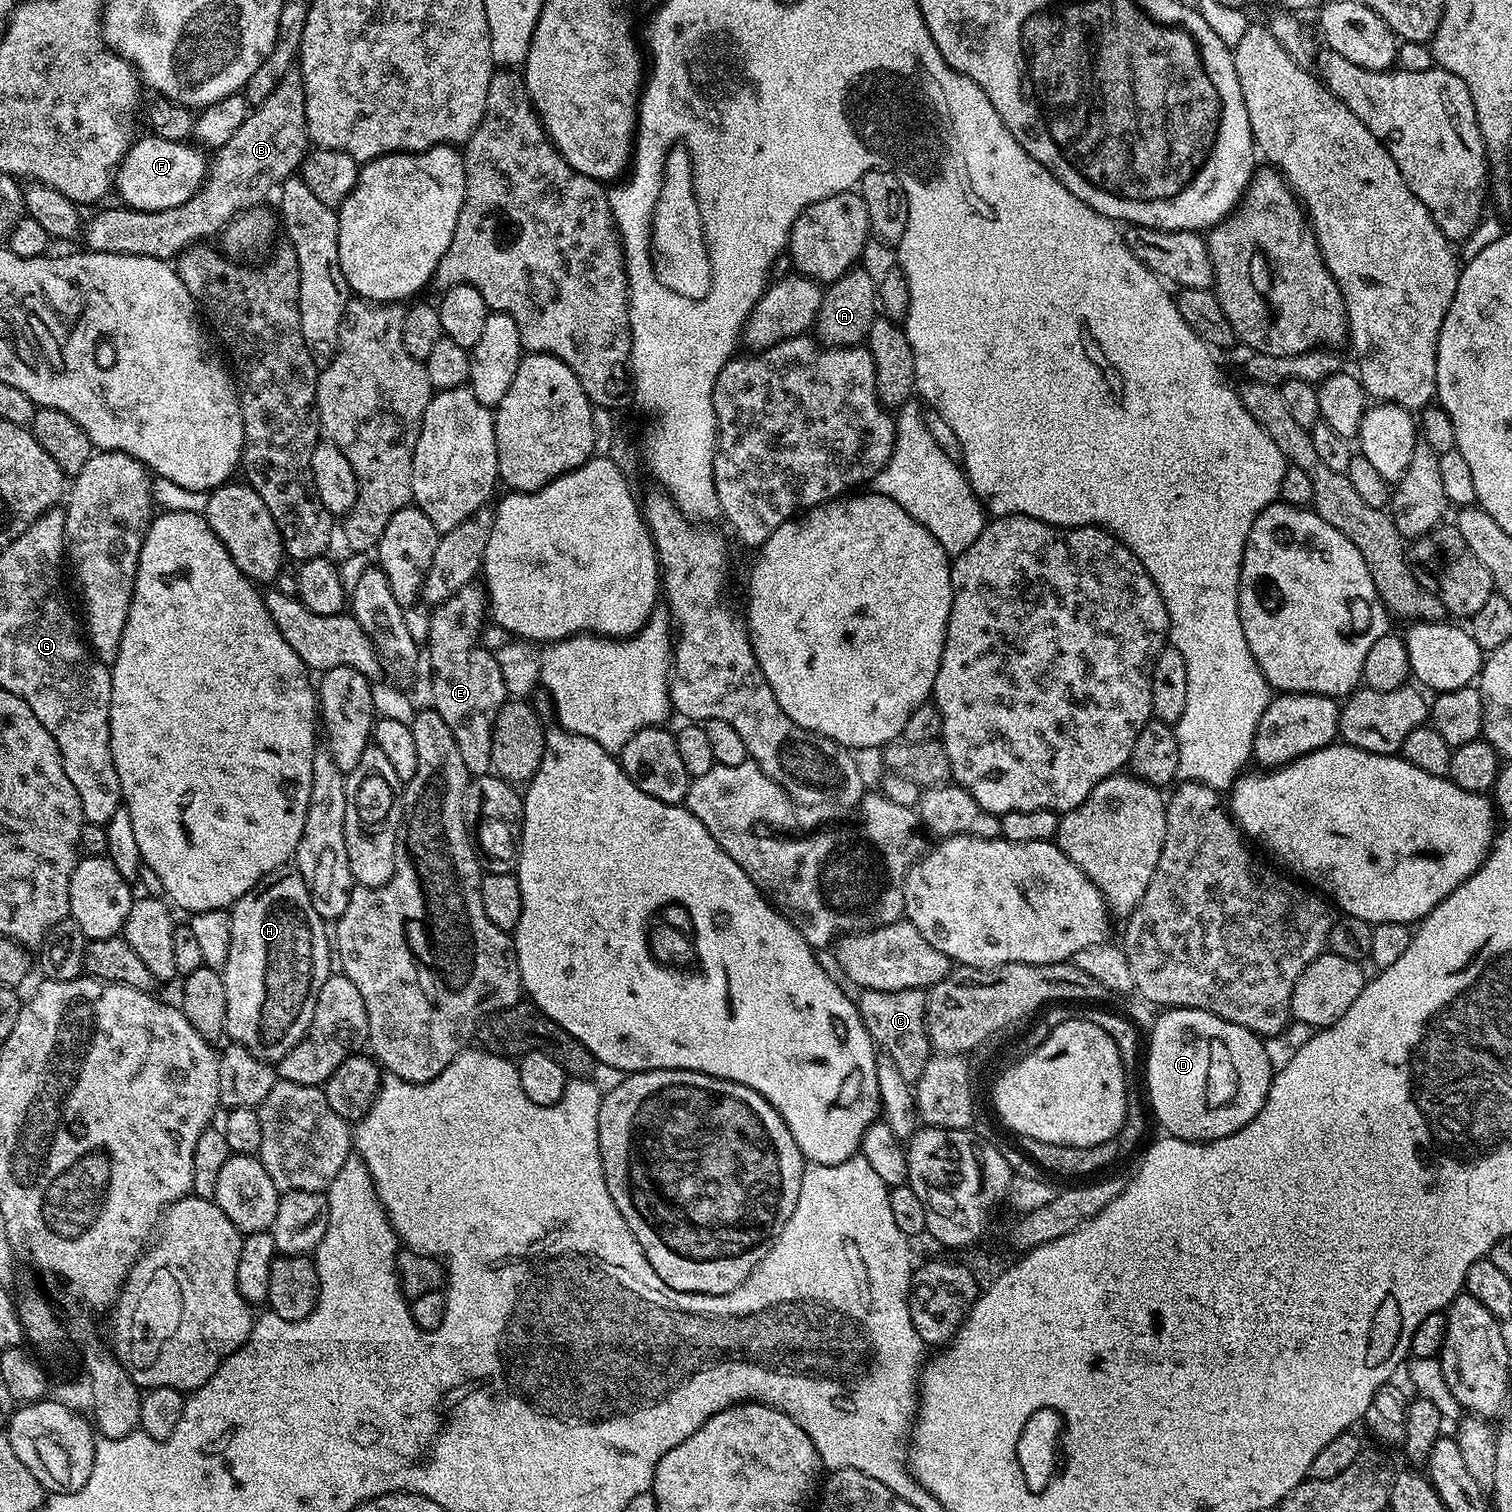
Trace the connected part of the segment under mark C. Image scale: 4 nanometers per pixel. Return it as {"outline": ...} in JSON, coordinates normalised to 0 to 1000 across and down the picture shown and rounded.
{"outline":[[[610,653],[602,655],[571,655],[566,661],[570,676],[581,695],[591,700],[591,705],[601,716],[610,713],[612,702],[616,700],[618,694],[614,688],[614,656]]]}

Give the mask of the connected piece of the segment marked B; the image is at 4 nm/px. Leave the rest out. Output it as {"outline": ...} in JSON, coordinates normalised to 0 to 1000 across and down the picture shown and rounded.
{"outline":[[[192,49],[181,57],[181,62],[176,67],[165,73],[163,81],[152,94],[142,99],[135,122],[120,136],[106,140],[88,140],[84,136],[69,138],[54,151],[55,163],[59,167],[89,168],[97,171],[113,173],[118,170],[128,160],[145,154],[150,148],[164,138],[174,136],[177,129],[200,109],[205,100],[202,83],[202,60],[201,51]]]}

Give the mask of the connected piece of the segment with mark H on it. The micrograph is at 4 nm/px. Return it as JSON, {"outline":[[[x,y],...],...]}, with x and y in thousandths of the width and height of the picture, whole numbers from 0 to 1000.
{"outline":[[[194,573],[183,574],[176,578],[152,601],[152,631],[147,642],[149,655],[149,676],[148,682],[154,690],[165,694],[171,701],[182,702],[187,700],[202,684],[208,673],[208,663],[210,663],[210,655],[216,649],[221,640],[221,632],[218,629],[218,616],[216,609],[208,602],[202,583]]]}

